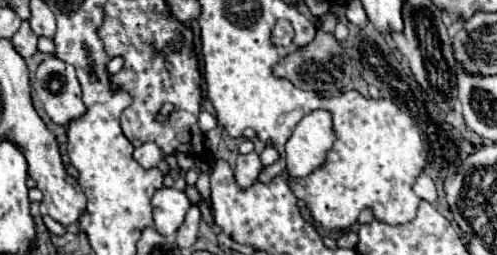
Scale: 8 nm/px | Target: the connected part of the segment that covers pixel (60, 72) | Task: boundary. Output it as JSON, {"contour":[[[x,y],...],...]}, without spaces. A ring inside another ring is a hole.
{"contour":[[[53,55],[39,65],[33,89],[43,101],[51,121],[57,125],[67,125],[69,121],[85,113],[85,105],[81,101],[81,87],[75,77],[73,65],[67,65]]]}

